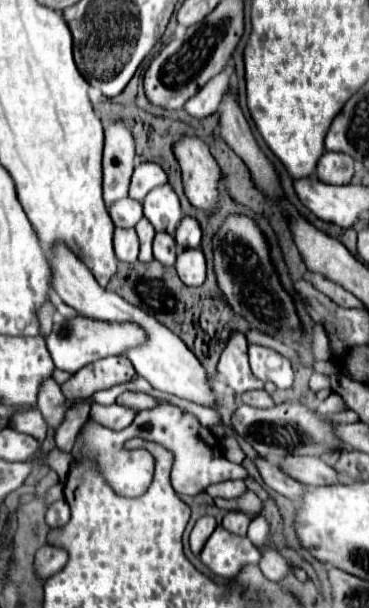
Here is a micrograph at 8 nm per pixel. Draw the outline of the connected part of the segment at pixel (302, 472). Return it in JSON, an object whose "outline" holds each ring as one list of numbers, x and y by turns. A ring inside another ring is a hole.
{"outline":[[289,456,281,462,281,470,307,486,339,484,337,472,315,456]]}

